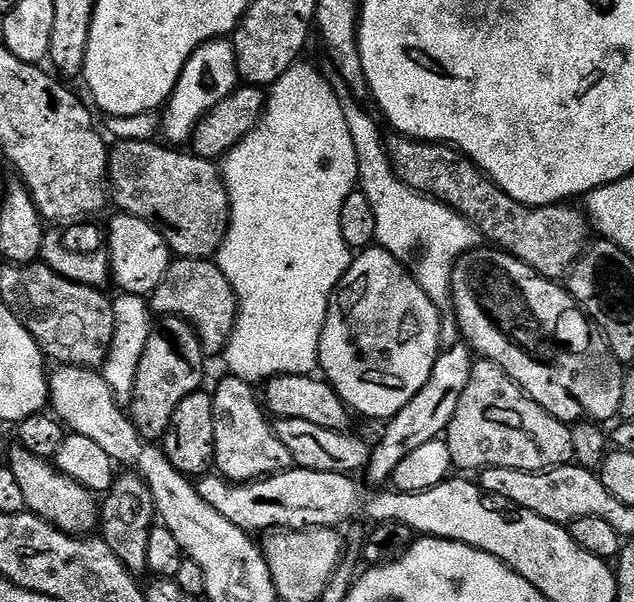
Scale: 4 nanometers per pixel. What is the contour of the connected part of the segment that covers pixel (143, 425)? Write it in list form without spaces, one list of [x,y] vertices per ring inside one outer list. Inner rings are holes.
[[[180,316],[163,317],[153,327],[150,338],[146,338],[142,360],[138,363],[130,403],[130,419],[145,441],[156,442],[164,437],[170,418],[174,418],[174,410],[178,410],[182,398],[205,387],[204,360],[204,343]]]

